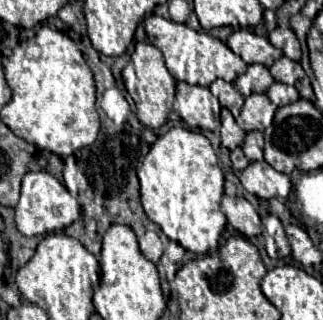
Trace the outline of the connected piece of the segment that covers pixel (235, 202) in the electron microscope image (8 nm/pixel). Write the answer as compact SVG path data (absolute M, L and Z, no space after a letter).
M225 196L221 202L221 208L223 208L229 224L235 230L239 230L243 236L251 238L251 236L261 234L261 218L259 218L257 210L243 196L235 196L235 198Z

